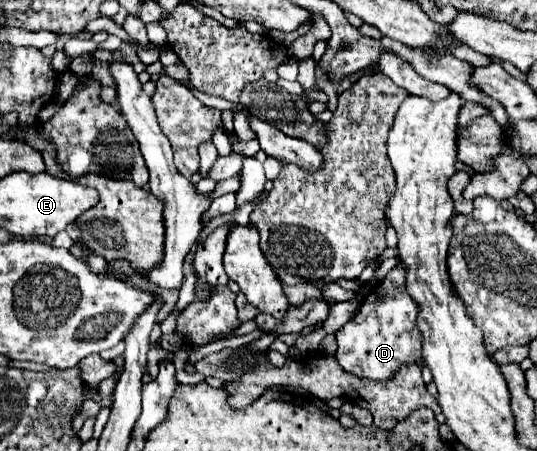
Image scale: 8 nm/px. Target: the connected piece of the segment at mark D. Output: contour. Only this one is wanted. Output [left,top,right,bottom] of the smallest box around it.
[338,262,422,380]

